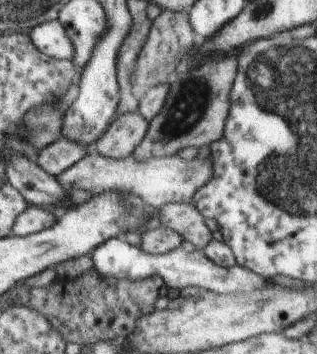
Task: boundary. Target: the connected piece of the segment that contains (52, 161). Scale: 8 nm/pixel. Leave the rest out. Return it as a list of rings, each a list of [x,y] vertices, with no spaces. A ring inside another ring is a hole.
[[[63,137],[39,152],[37,164],[48,174],[57,177],[88,155],[87,148],[88,145],[85,146],[84,143]]]

